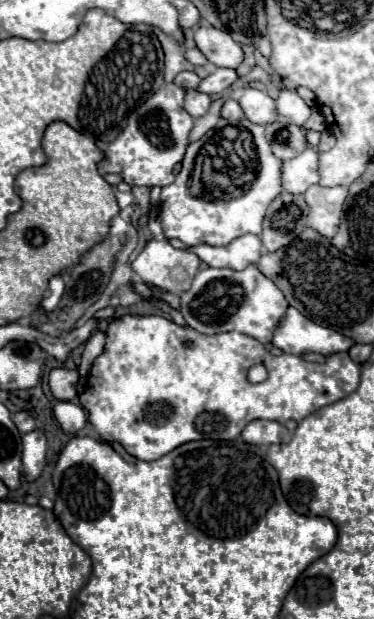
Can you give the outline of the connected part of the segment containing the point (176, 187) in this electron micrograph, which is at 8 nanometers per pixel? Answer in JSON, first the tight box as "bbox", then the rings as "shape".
{"bbox":[160,119,282,247],"shape":[[[220,119],[218,125],[210,129],[200,141],[188,145],[176,181],[162,189],[160,211],[162,211],[164,235],[168,239],[180,239],[186,245],[202,243],[212,247],[228,245],[236,237],[242,237],[246,233],[260,235],[268,205],[282,193],[280,169],[282,169],[282,161],[270,151],[262,125],[256,125],[248,119],[240,119],[238,123]]]}

